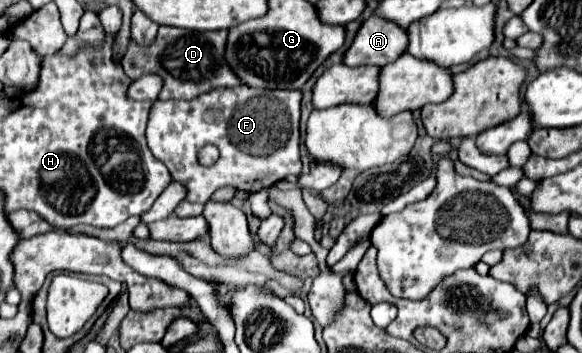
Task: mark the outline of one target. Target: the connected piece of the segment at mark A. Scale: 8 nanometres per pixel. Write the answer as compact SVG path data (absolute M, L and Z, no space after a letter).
M369 17L359 27L351 47L345 51L343 63L349 67L359 65L383 67L395 61L403 53L403 47L407 47L405 29L391 21Z

